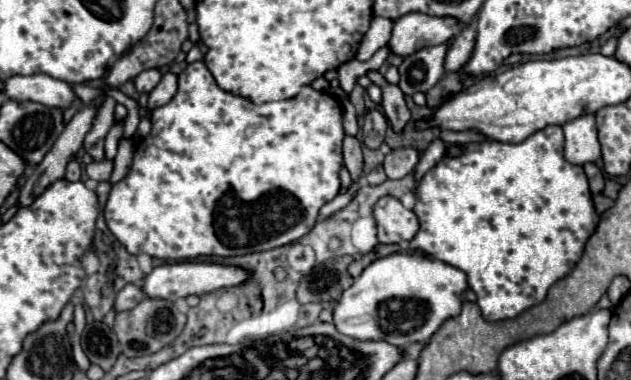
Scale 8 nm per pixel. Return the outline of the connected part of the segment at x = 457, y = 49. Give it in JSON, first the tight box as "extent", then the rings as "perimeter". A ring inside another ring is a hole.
{"extent":[445,25,475,71],"perimeter":[[[467,25],[461,29],[461,33],[453,39],[447,57],[445,57],[445,71],[461,71],[465,67],[465,63],[471,59],[471,53],[475,49],[475,27]]]}

